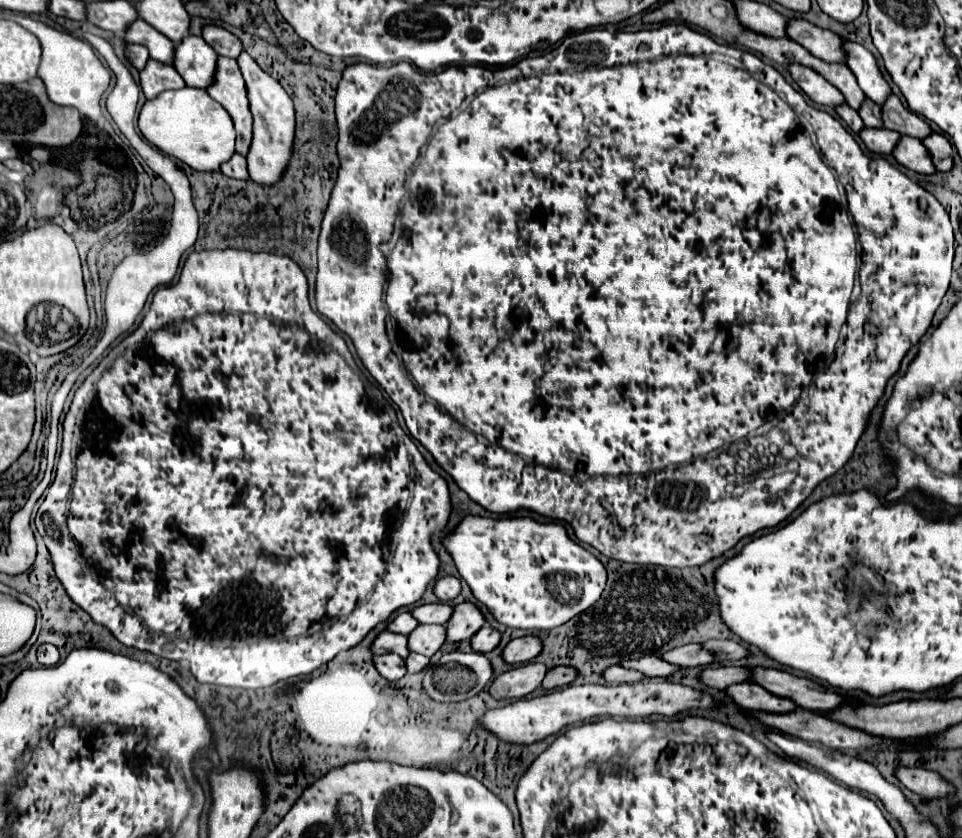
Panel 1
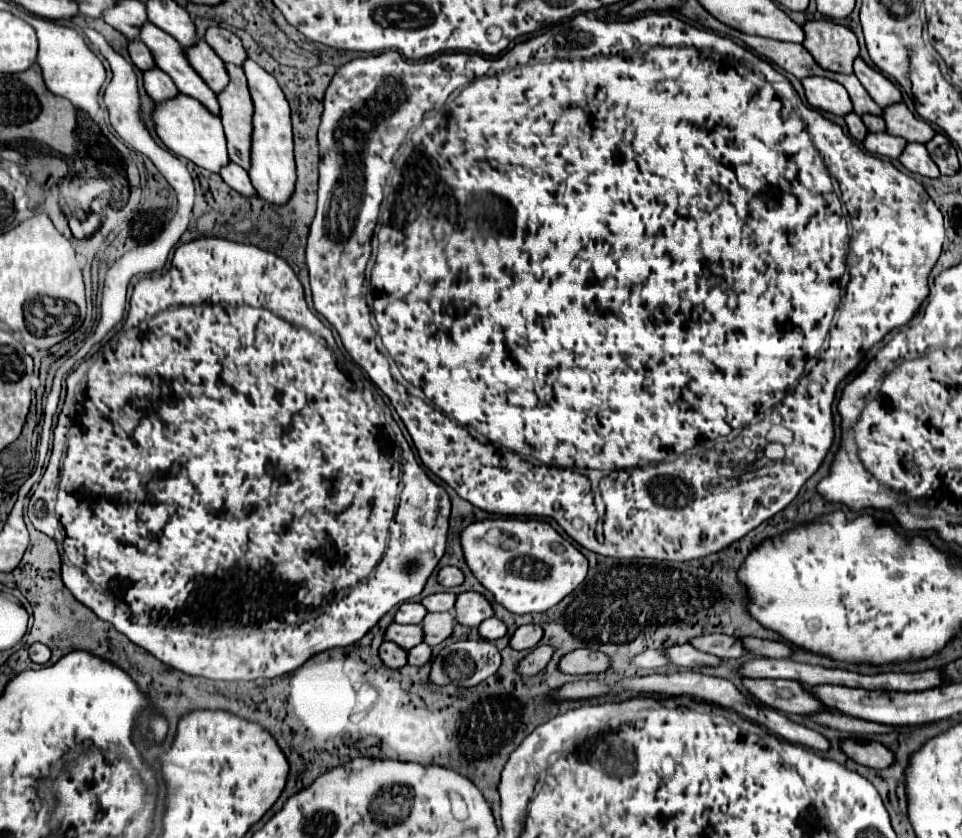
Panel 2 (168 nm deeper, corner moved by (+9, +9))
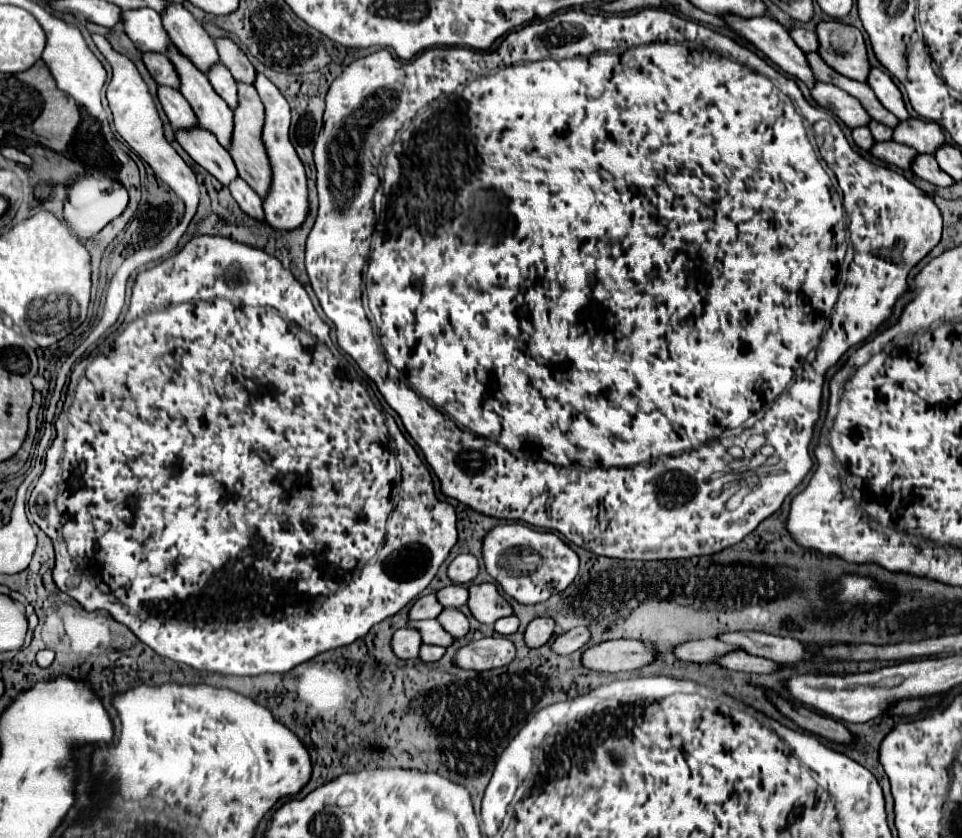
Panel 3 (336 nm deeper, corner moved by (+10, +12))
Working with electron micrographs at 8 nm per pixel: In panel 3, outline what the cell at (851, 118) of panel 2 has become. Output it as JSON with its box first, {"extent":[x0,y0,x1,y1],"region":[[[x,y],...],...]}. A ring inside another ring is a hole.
{"extent":[853,126,875,150],"region":[[[857,126],[857,128],[853,128],[853,140],[855,140],[855,144],[857,144],[859,148],[863,148],[863,150],[869,150],[869,148],[873,146],[873,142],[875,142],[867,126]]]}

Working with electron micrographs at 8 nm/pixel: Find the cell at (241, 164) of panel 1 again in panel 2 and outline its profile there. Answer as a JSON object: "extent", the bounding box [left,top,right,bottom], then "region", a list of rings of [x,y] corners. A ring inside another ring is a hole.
{"extent":[220,163,256,197],"region":[[[230,163],[228,167],[224,167],[224,169],[220,171],[220,177],[224,179],[226,185],[230,185],[234,191],[242,193],[244,197],[254,197],[254,195],[256,195],[256,191],[252,189],[250,177],[248,177],[248,173],[246,173],[242,167]]]}

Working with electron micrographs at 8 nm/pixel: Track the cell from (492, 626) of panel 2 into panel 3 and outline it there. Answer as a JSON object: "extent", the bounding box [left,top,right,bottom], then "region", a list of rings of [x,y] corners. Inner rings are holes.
{"extent":[493,616,519,636],"region":[[[509,616],[509,618],[499,618],[499,620],[495,622],[493,630],[495,630],[497,634],[501,634],[501,636],[507,636],[507,634],[513,634],[513,632],[517,630],[517,626],[519,626],[517,616]]]}

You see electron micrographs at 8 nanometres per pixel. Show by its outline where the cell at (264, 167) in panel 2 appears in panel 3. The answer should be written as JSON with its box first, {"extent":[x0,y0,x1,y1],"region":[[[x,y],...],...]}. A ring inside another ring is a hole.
{"extent":[253,72,307,230],"region":[[[257,72],[255,82],[253,82],[255,90],[259,92],[259,98],[265,106],[265,124],[263,124],[263,144],[269,156],[269,164],[273,170],[271,176],[271,186],[267,196],[263,198],[263,210],[265,210],[265,220],[279,228],[279,230],[293,230],[297,226],[303,224],[305,216],[307,216],[307,176],[305,176],[305,168],[289,140],[289,120],[291,120],[291,112],[289,112],[289,104],[283,98],[283,94],[279,92],[279,88],[261,72]]]}

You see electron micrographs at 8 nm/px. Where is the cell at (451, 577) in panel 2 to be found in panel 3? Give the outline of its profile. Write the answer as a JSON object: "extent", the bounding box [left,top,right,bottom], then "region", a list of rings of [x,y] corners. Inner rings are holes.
{"extent":[447,554,479,584],"region":[[[459,554],[447,568],[447,576],[455,582],[455,584],[467,584],[477,576],[479,570],[479,562],[475,556],[471,554]]]}

